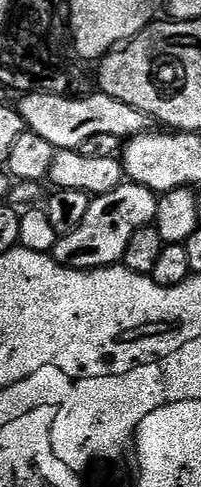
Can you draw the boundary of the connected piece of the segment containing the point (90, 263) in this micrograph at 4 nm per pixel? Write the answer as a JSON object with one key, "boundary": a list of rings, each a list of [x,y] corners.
{"boundary":[[[126,180],[115,191],[98,193],[87,207],[83,223],[71,231],[71,235],[58,237],[51,256],[63,267],[72,269],[102,269],[108,265],[124,262],[127,243],[131,235],[144,225],[153,225],[157,220],[158,194],[143,187],[137,181]]]}

